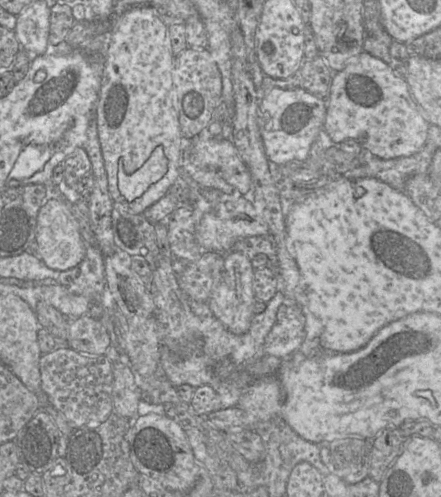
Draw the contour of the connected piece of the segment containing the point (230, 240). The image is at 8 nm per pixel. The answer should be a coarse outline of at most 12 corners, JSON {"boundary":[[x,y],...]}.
{"boundary":[[225,194],[203,215],[196,240],[226,254],[243,238],[269,237],[245,197]]}

